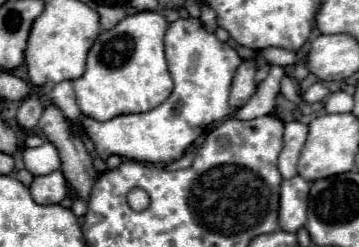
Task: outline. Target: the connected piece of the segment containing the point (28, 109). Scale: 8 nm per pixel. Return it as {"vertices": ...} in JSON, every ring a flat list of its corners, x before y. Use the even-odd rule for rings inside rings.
{"vertices":[[27,97,17,111,17,123,25,129,33,129,41,113,43,113,43,103,39,101,39,97]]}

